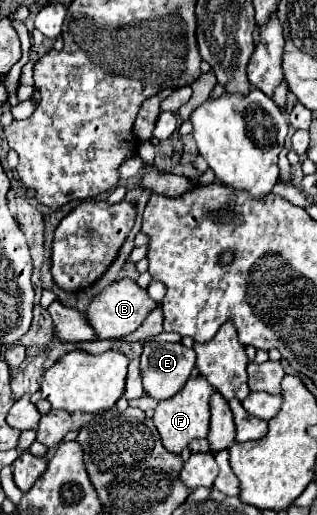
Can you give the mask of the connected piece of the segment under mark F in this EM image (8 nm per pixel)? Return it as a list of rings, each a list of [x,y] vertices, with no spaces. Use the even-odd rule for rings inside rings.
[[[197,375],[197,377],[191,377],[187,381],[187,385],[171,399],[167,401],[161,401],[157,407],[155,407],[155,427],[161,435],[161,441],[165,445],[167,451],[175,453],[175,455],[181,455],[181,451],[193,441],[193,439],[201,439],[201,437],[207,437],[209,433],[209,397],[213,393],[213,387],[207,383],[205,377]]]

